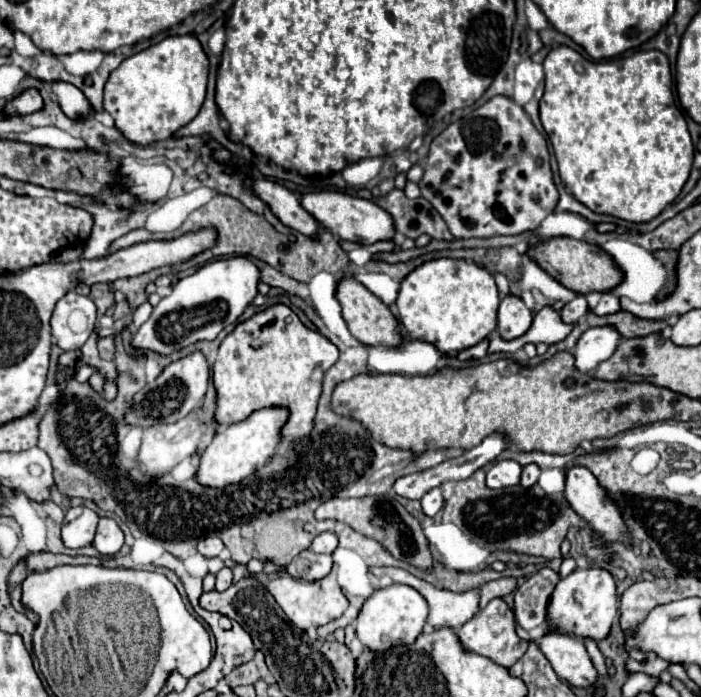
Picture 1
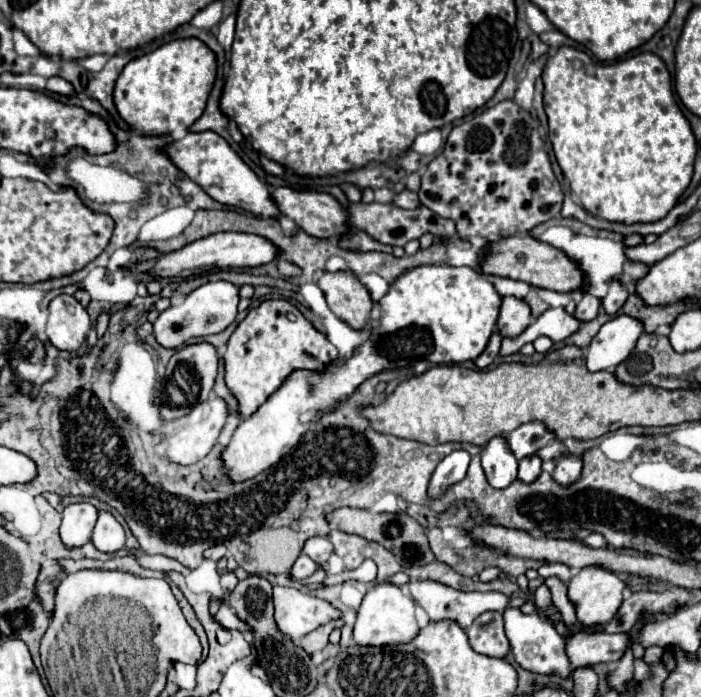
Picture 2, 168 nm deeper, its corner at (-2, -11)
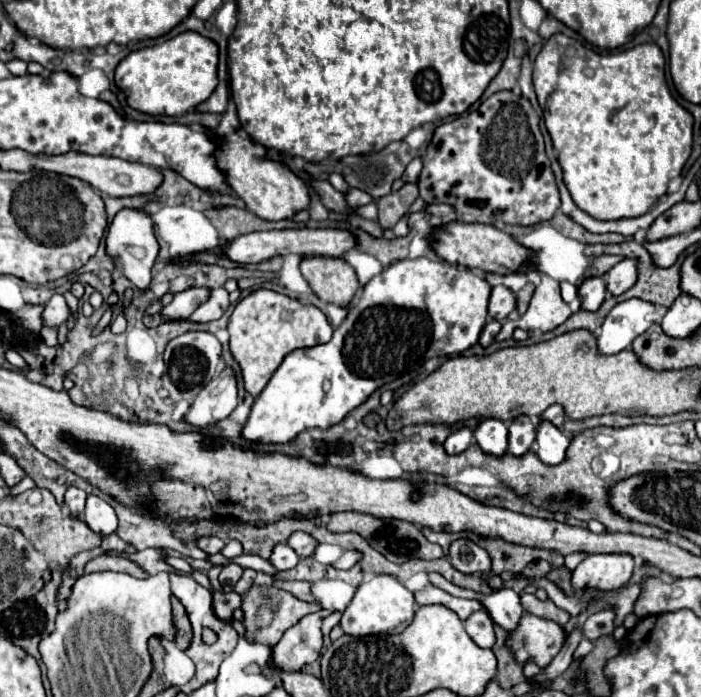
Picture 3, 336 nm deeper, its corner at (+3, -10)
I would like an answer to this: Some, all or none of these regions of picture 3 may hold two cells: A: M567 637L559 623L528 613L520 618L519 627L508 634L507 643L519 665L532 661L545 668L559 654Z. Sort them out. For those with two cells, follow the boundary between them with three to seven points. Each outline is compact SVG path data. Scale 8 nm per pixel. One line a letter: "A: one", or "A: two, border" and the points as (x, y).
A: one

